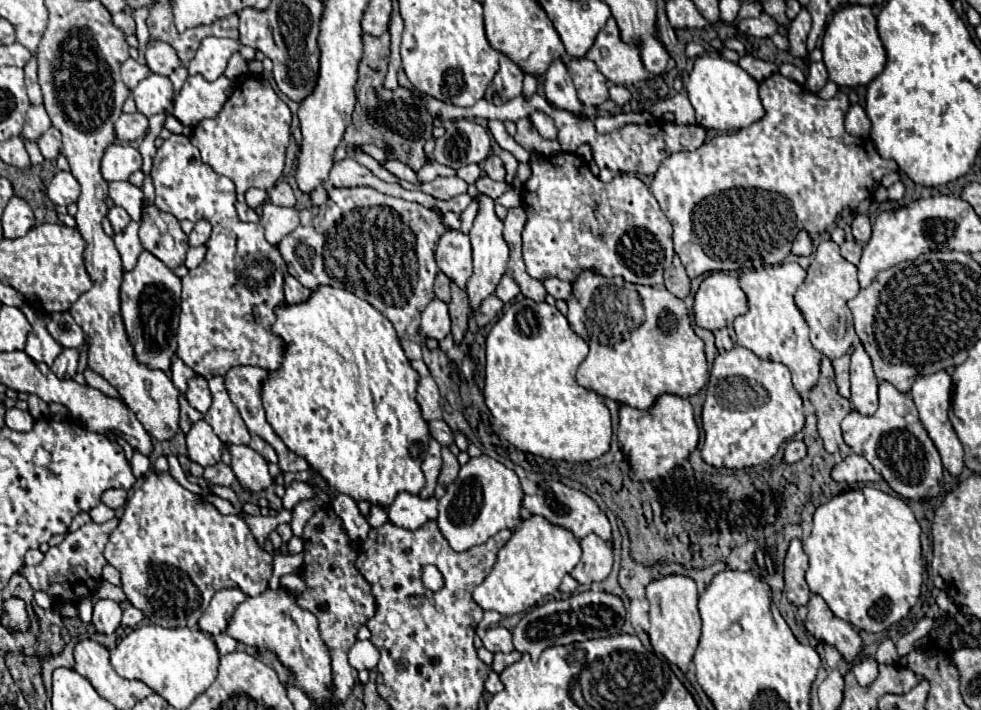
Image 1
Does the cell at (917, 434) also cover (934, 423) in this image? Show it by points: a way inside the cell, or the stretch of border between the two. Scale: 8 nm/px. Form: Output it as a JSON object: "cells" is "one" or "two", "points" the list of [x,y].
{"cells":"two","points":[[910,394],[911,399],[913,399],[917,406],[919,419],[925,426],[925,429],[927,429],[929,437],[935,443],[943,465]]}

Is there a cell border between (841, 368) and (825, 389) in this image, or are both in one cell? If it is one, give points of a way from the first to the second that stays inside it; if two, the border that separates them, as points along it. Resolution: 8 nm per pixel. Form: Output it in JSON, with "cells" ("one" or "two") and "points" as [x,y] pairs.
{"cells":"two","points":[[832,362],[832,366],[835,372],[834,380],[837,386],[837,391],[839,392],[839,395],[842,395],[845,399],[849,400]]}

